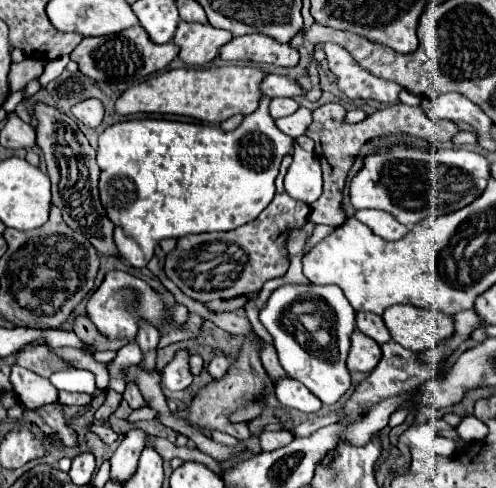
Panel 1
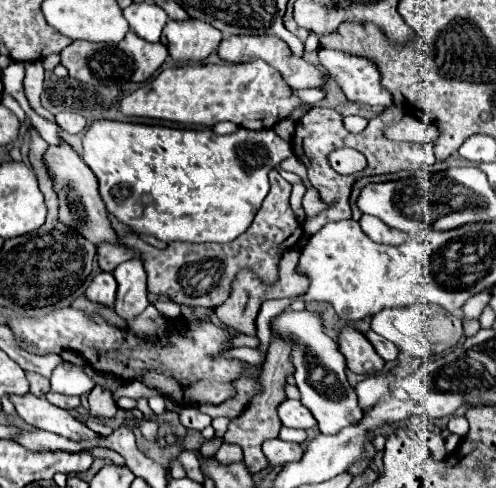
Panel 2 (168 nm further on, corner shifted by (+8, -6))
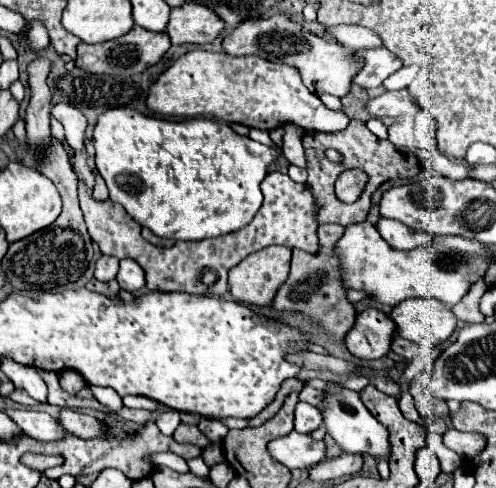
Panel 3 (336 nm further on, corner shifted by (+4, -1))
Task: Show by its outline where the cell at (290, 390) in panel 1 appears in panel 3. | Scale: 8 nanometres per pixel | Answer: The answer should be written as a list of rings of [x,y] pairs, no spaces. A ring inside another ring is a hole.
[[[298,403],[296,407],[296,419],[294,419],[294,429],[298,433],[312,433],[322,425],[322,413],[318,407],[308,405],[308,403]]]

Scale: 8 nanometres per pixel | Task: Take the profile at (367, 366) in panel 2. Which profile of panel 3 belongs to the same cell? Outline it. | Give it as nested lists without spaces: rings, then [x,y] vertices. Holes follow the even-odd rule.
[[[370,307],[356,317],[354,327],[346,335],[344,343],[348,351],[358,359],[380,359],[390,351],[396,325],[390,315]]]

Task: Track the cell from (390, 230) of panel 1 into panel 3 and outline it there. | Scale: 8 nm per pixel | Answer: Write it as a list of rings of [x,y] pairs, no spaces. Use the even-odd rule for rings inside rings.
[[[380,217],[378,221],[378,231],[394,249],[416,249],[422,247],[424,243],[432,243],[432,237],[428,233],[410,229],[400,221],[384,219],[384,217]]]

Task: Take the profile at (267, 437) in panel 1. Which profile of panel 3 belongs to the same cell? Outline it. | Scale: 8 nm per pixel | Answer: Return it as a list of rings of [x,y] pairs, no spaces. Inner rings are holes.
[[[298,431],[274,439],[268,451],[290,469],[308,469],[326,457],[324,441],[314,441],[310,435],[300,435]]]

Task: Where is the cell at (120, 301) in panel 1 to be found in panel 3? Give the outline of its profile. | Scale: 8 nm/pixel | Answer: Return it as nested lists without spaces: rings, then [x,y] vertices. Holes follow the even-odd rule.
[[[102,255],[98,261],[96,261],[96,271],[94,271],[94,277],[100,279],[100,281],[110,281],[114,279],[118,273],[118,259],[116,257],[108,257],[108,255]]]

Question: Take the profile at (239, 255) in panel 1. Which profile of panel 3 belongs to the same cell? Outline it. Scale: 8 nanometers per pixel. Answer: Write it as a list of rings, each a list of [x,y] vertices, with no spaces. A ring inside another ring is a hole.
[[[272,171],[266,175],[262,183],[264,203],[258,215],[240,231],[232,231],[228,235],[202,239],[202,241],[178,241],[174,247],[164,249],[148,243],[140,235],[140,225],[120,207],[118,203],[104,201],[98,203],[92,199],[92,193],[86,191],[84,183],[80,181],[80,207],[84,211],[84,219],[88,225],[90,237],[100,245],[104,255],[116,255],[118,259],[130,257],[134,259],[146,273],[148,289],[150,291],[188,291],[196,295],[214,295],[222,297],[228,287],[228,271],[238,265],[250,253],[256,253],[268,245],[286,245],[298,247],[304,251],[318,251],[316,239],[316,199],[308,185],[300,185],[292,181],[288,175]]]

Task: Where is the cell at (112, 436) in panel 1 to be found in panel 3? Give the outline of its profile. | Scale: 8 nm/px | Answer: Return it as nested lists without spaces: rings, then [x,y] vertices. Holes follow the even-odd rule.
[[[18,409],[14,415],[8,415],[22,431],[24,435],[38,439],[38,441],[54,441],[64,435],[64,427],[58,419],[52,419],[44,411],[32,411],[32,409]]]

